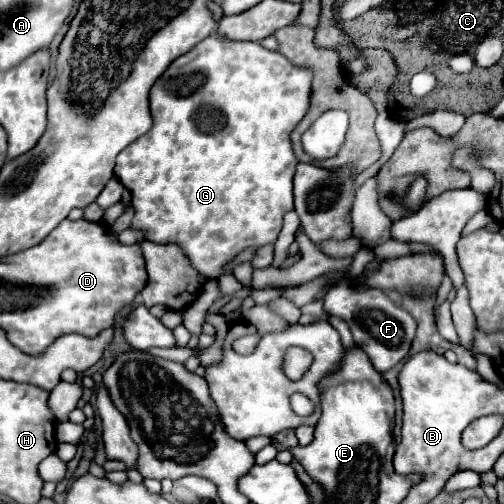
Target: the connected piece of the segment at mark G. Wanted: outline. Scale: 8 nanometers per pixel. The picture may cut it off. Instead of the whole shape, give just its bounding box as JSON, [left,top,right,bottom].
[114,32,312,278]

